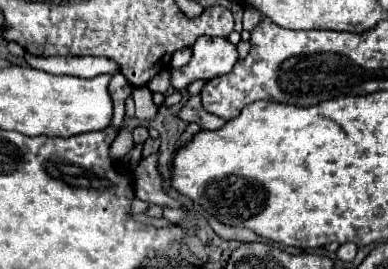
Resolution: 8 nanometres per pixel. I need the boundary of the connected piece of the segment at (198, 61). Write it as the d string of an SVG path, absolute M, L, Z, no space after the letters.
M198 38L192 46L192 58L186 66L172 70L172 86L184 90L194 80L210 80L232 70L238 62L236 46L226 38Z

